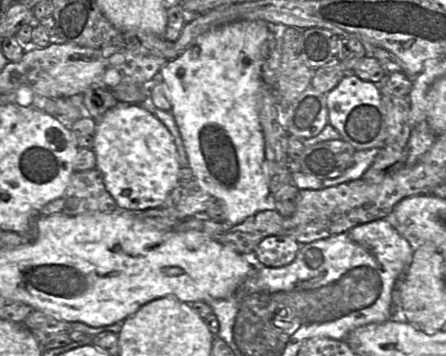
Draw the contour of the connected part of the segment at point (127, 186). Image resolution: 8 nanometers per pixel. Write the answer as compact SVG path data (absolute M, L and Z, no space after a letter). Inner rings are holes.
M117 103L96 121L93 151L96 169L104 179L104 184L118 209L127 212L142 212L162 207L171 191L179 183L180 164L174 139L166 126L140 104Z

